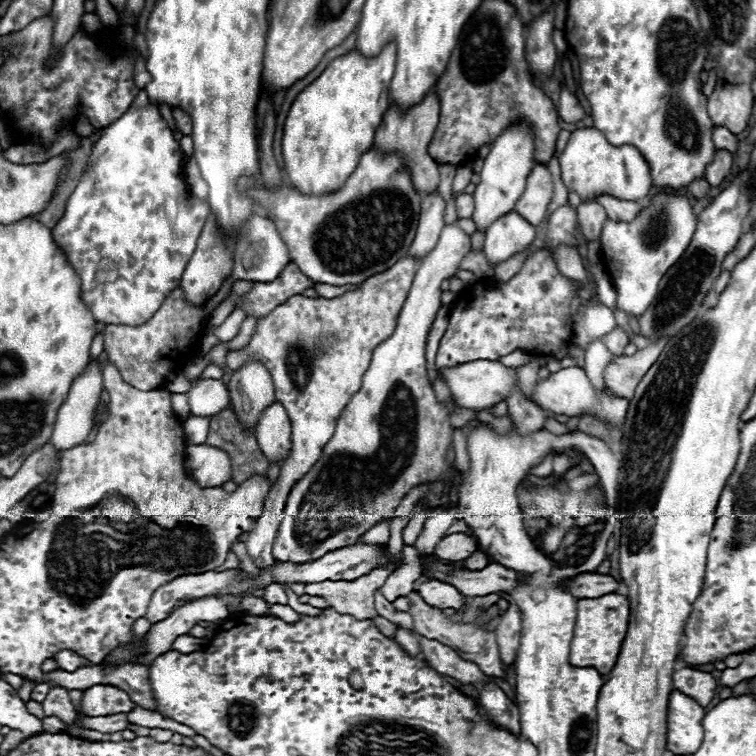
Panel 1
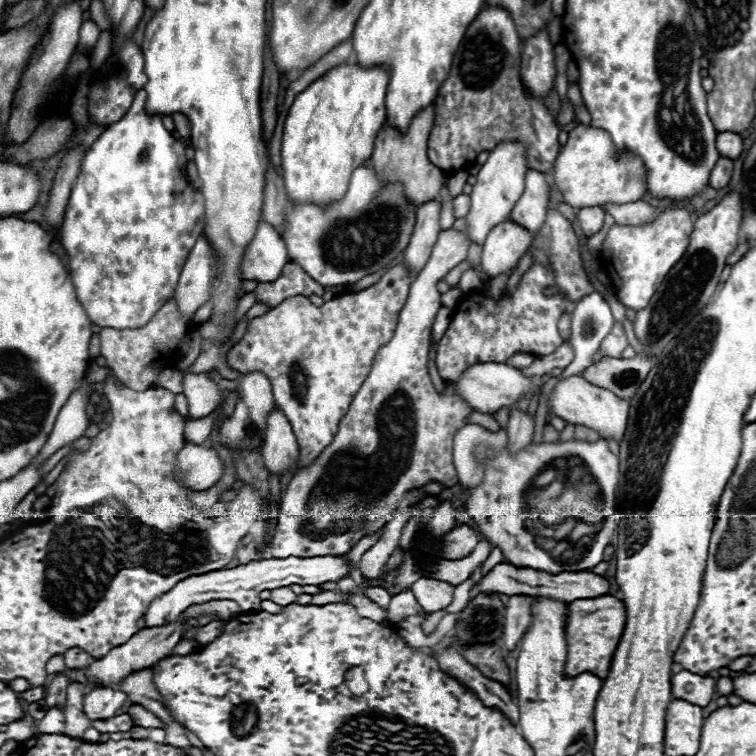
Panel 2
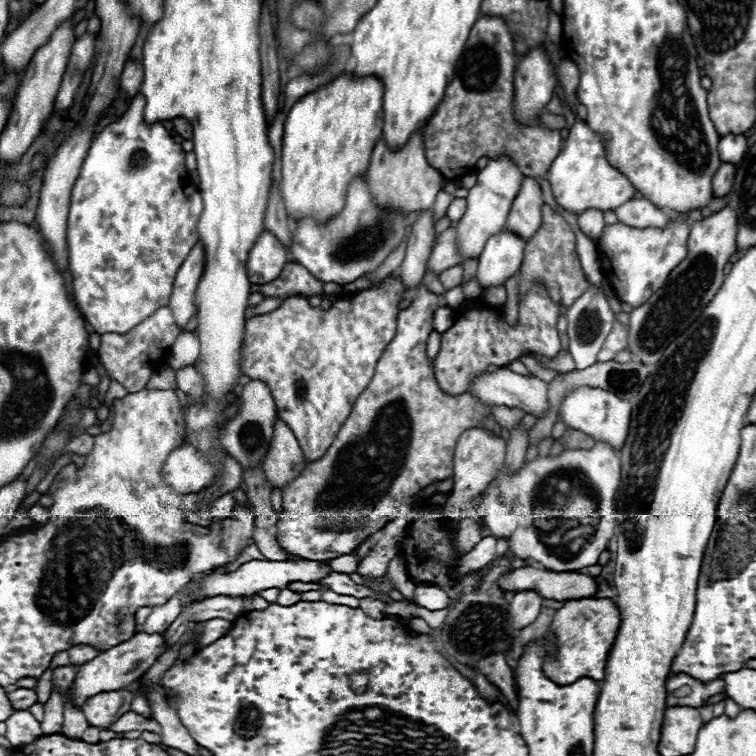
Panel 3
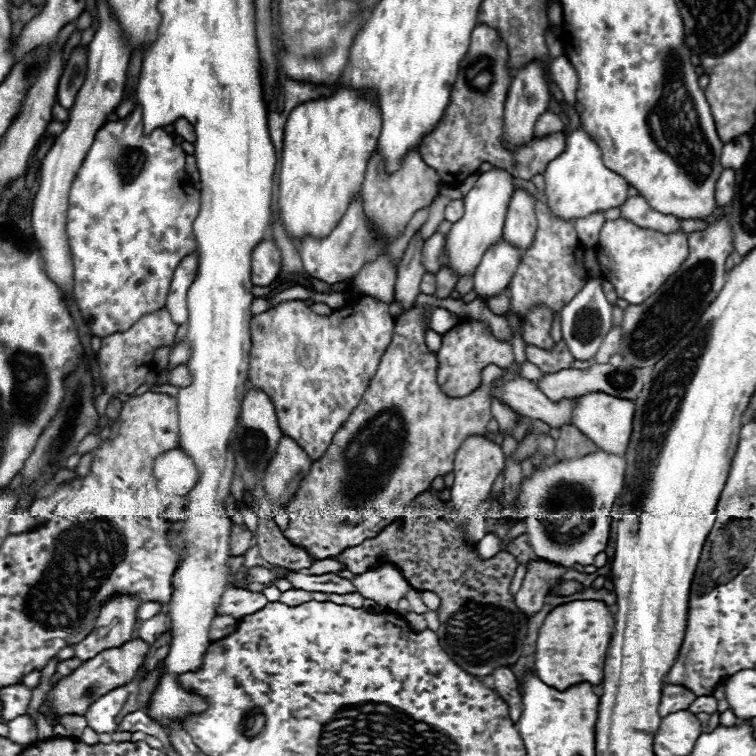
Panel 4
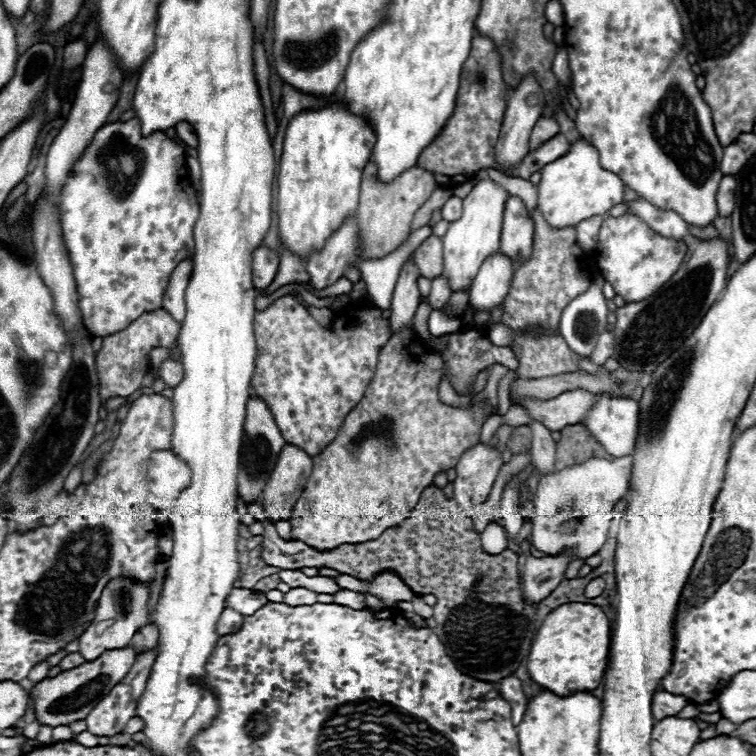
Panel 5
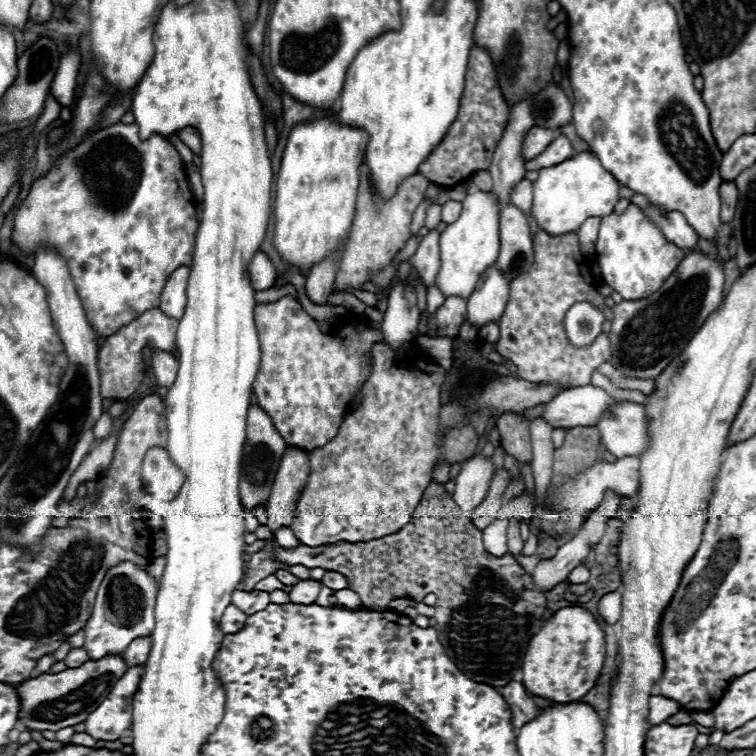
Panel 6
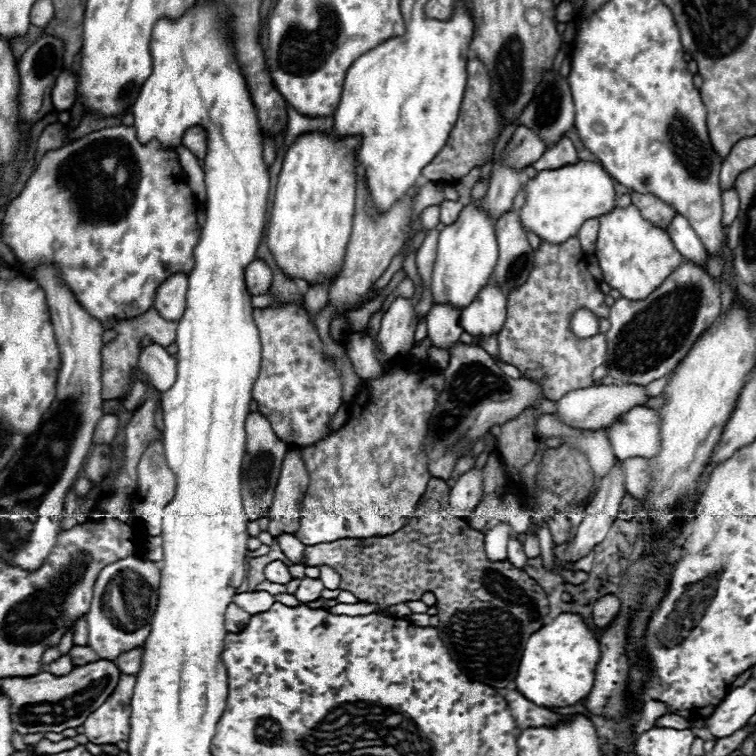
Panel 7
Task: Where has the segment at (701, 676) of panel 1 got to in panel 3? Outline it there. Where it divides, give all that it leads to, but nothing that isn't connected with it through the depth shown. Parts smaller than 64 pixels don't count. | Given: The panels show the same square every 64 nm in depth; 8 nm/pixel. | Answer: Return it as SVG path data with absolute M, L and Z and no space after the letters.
M676 674L676 676L668 678L668 684L666 684L668 700L666 700L666 704L668 706L684 704L684 706L700 708L700 706L704 706L704 702L710 696L718 694L722 690L722 686L724 686L722 680L712 680L712 682L704 684L700 680L694 680L688 674Z

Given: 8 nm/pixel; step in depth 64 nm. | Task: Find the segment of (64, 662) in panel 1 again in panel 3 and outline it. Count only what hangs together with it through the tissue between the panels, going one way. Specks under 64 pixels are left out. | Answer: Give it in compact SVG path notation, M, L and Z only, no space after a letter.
M76 646L76 648L70 648L68 650L68 656L70 656L70 664L72 666L82 666L88 660L92 660L96 654L98 652L94 648L88 648L88 646Z

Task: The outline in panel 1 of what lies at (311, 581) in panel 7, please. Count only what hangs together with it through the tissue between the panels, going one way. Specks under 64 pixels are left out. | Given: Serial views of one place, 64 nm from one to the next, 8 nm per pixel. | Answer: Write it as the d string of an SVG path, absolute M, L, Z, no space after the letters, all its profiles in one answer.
M268 584L262 588L264 590L264 602L268 604L288 604L288 596L280 584Z

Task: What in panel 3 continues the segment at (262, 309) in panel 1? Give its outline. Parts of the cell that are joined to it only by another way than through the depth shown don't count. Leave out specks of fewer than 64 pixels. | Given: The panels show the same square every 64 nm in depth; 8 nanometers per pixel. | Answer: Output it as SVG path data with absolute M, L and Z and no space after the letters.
M288 262L282 270L282 274L260 288L264 298L286 298L292 294L304 294L304 296L322 296L324 288L322 282L316 280L306 268L302 268L296 262Z

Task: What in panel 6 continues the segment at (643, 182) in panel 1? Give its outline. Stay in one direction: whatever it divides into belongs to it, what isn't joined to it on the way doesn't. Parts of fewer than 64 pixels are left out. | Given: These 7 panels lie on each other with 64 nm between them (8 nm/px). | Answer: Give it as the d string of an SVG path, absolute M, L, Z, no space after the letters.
M578 152L576 156L542 168L534 182L532 214L540 228L552 236L576 232L576 228L590 216L608 216L620 200L620 182L602 168L594 152Z

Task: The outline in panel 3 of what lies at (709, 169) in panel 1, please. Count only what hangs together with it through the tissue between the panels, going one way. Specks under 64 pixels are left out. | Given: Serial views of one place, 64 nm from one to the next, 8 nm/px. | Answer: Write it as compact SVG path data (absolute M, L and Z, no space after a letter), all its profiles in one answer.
M722 162L720 168L716 170L714 178L712 178L712 190L716 196L724 196L730 192L732 188L732 180L734 180L734 172L736 172L736 166L730 164L730 162Z

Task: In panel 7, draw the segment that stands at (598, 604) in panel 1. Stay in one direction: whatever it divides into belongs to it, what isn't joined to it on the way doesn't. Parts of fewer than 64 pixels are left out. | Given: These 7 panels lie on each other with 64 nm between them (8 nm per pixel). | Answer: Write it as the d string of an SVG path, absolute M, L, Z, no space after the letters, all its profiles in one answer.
M562 612L554 618L554 622L546 624L540 632L534 632L528 638L518 666L516 688L536 706L572 706L592 690L594 672L600 658L600 642L592 626L588 626L580 614Z

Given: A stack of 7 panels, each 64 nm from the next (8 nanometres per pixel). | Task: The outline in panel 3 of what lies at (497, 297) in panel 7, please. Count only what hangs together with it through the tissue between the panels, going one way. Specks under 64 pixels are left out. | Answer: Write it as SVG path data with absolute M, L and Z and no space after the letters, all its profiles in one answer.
M502 228L498 234L486 240L486 246L478 260L476 278L482 288L504 284L522 264L526 240Z

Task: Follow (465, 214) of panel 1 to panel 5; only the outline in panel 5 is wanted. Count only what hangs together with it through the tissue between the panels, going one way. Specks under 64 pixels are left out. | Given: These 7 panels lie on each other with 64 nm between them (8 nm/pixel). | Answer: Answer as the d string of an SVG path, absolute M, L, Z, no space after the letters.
M452 196L452 198L442 206L440 212L442 212L442 220L446 220L446 222L458 220L458 218L462 216L462 198Z

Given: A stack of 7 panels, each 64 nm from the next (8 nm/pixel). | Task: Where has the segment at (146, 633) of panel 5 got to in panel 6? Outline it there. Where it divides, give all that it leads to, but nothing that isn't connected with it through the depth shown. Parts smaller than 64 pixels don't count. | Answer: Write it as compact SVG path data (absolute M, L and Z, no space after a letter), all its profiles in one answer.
M140 636L130 642L130 646L122 652L122 656L124 656L124 660L128 660L128 666L142 664L142 662L146 662L146 658L150 654L150 646L152 646L152 638Z

